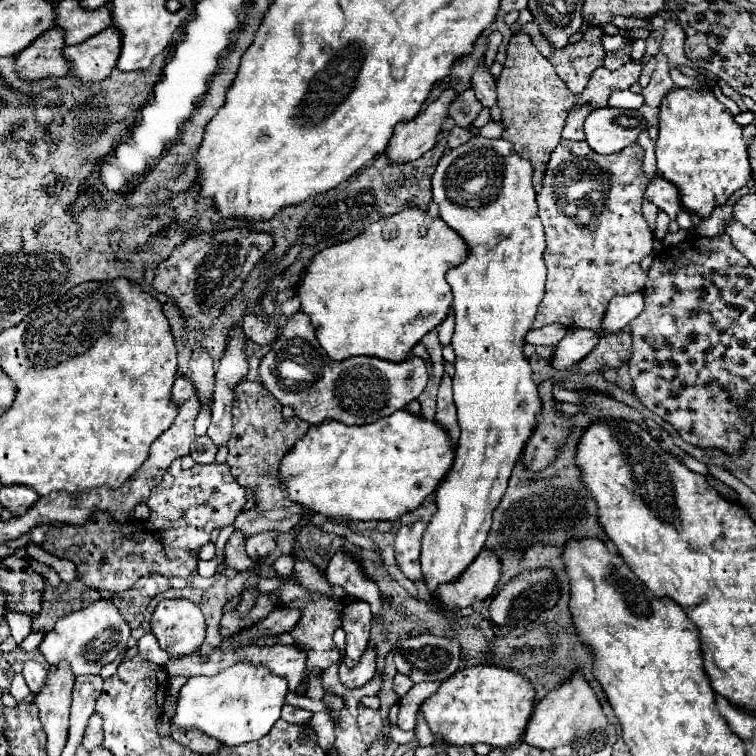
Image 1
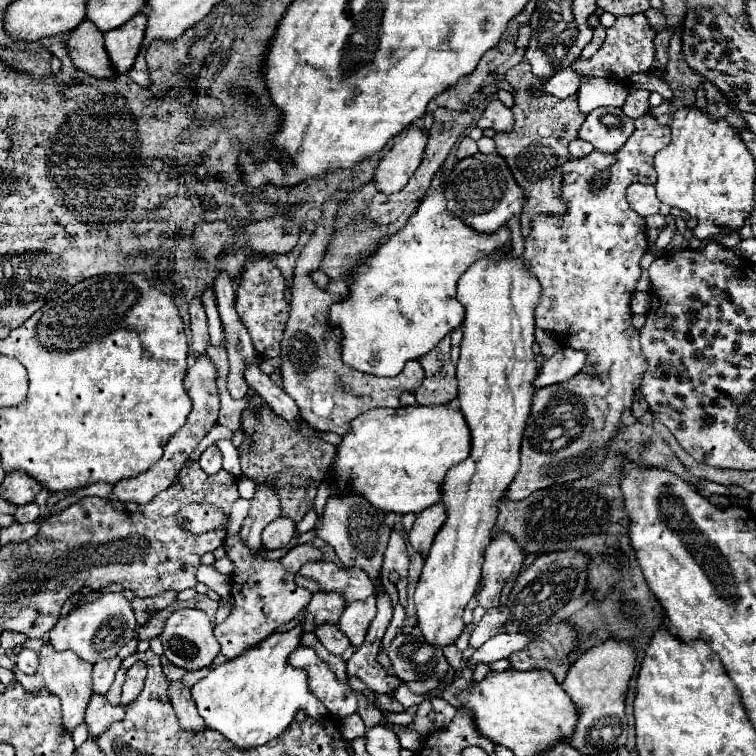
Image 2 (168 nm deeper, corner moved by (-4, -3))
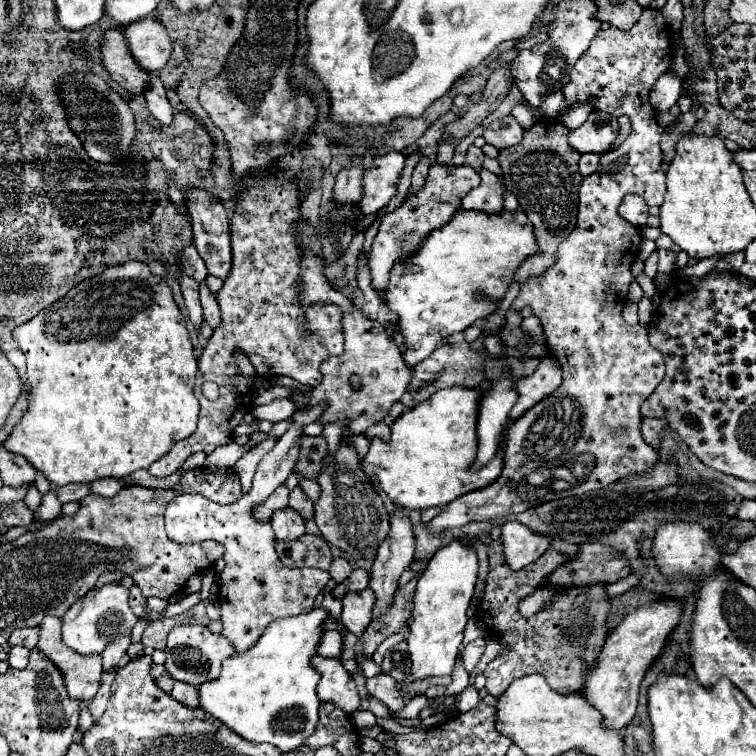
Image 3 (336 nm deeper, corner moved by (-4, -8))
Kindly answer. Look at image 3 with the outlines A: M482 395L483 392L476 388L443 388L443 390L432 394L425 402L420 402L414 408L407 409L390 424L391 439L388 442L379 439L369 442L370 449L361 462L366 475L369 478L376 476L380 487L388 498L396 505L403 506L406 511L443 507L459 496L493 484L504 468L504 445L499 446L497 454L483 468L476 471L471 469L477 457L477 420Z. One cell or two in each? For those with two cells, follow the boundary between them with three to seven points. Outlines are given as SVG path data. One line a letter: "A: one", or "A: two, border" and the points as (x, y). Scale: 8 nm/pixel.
A: one

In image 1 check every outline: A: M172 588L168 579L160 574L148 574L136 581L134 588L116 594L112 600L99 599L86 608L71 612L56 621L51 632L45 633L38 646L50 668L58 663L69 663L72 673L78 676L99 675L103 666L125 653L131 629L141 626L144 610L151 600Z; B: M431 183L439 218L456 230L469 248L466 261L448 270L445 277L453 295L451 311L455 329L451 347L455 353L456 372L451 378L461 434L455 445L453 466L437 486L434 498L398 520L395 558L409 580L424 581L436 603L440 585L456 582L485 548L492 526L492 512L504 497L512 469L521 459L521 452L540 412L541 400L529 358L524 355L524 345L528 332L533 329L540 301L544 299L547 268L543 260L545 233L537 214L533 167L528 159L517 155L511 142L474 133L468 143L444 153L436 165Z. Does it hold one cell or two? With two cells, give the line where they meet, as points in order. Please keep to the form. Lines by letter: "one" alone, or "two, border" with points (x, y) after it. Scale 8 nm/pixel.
A: two, border (113, 599), (112, 602), (131, 628)
B: two, border (433, 499), (436, 506), (435, 511), (425, 527), (420, 546), (419, 562), (423, 580)

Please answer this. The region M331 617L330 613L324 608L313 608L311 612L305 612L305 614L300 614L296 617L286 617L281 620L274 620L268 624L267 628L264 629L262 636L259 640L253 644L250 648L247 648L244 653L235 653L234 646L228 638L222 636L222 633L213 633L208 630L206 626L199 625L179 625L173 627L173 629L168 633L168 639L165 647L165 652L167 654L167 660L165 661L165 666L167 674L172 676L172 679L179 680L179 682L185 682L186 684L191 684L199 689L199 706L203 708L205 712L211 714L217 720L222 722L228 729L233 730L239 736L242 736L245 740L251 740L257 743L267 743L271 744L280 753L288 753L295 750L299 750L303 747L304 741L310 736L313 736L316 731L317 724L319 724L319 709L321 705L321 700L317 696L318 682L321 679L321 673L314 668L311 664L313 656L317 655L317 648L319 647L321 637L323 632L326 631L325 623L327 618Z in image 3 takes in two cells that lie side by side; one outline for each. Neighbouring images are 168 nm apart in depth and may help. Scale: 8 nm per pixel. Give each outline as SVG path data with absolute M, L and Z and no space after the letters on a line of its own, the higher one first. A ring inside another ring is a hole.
M313 608L311 612L305 612L305 614L300 614L296 617L286 617L281 620L274 620L268 624L267 628L264 629L262 636L259 640L253 644L250 648L247 648L244 653L235 653L229 656L221 662L221 673L217 680L209 681L208 683L199 686L199 706L203 708L205 712L211 714L217 720L222 722L228 729L233 730L239 736L242 736L245 740L251 740L257 743L267 743L271 744L280 753L288 753L295 750L299 750L303 747L304 741L310 736L313 736L316 731L317 724L319 724L319 709L321 705L321 700L317 696L318 682L321 679L321 673L314 668L311 664L313 656L317 655L317 648L319 647L321 637L323 632L326 631L325 623L327 618L331 617L330 613L324 608Z
M179 625L168 633L165 666L167 674L172 676L172 679L198 688L204 683L219 678L221 662L235 654L235 649L232 642L222 636L222 633L215 634L208 629L206 626L199 625Z

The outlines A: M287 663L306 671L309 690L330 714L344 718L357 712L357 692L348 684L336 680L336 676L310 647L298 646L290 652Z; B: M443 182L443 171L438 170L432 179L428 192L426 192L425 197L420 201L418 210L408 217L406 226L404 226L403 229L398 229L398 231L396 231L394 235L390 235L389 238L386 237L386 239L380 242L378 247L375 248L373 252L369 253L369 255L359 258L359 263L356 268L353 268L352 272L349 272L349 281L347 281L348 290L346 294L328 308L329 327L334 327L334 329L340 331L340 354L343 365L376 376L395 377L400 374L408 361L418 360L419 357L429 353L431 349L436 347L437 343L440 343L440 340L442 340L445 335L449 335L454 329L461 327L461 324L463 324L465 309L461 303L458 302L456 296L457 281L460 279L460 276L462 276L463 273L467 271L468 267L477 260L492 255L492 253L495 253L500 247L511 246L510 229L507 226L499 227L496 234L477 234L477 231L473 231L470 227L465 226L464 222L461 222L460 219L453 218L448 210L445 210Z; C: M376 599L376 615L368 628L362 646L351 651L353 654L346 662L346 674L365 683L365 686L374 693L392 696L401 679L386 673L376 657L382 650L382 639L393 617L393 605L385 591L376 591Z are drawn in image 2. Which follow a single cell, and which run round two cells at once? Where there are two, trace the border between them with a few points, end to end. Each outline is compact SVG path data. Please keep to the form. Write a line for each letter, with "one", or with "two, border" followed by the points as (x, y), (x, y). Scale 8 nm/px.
A: one
B: one
C: one

